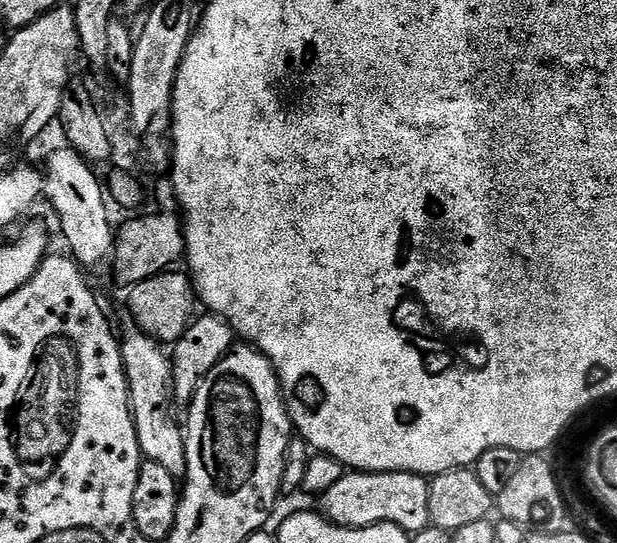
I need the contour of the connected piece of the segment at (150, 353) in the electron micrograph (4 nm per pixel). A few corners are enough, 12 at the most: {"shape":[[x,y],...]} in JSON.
{"shape":[[158,341],[121,345],[129,406],[145,460],[185,474],[173,422],[173,365]]}

